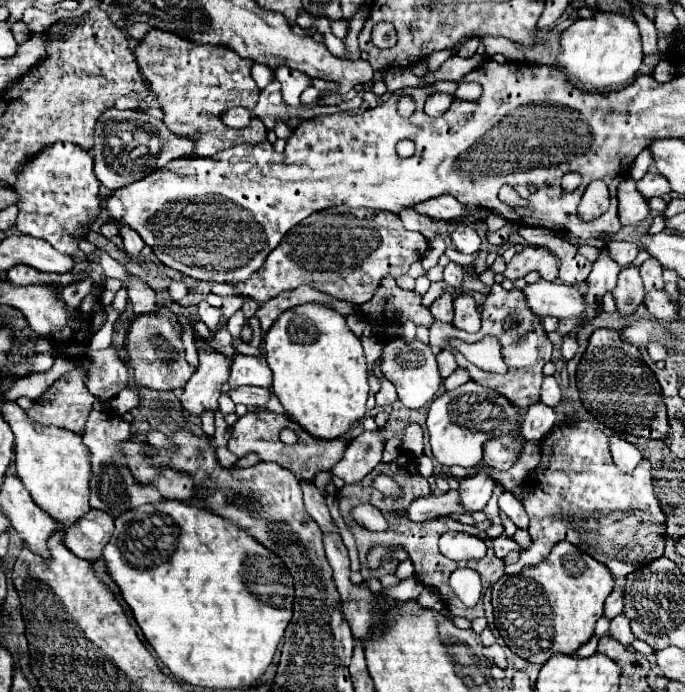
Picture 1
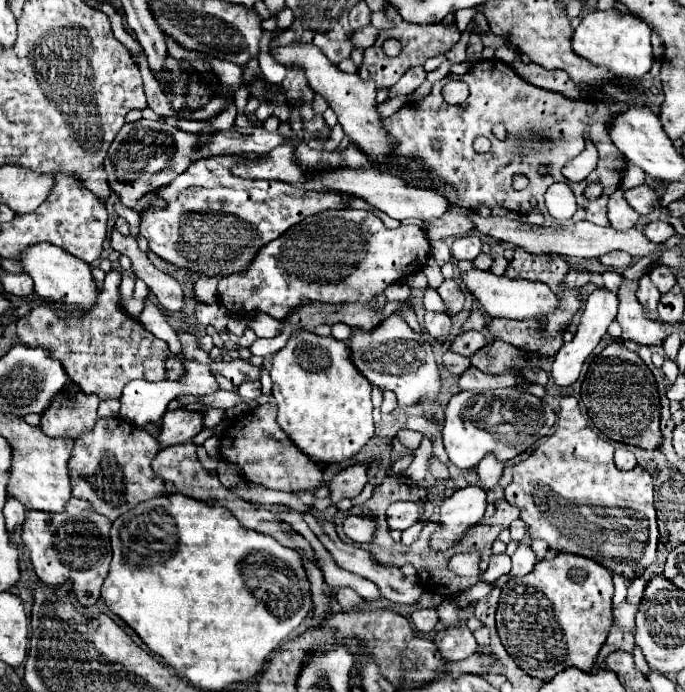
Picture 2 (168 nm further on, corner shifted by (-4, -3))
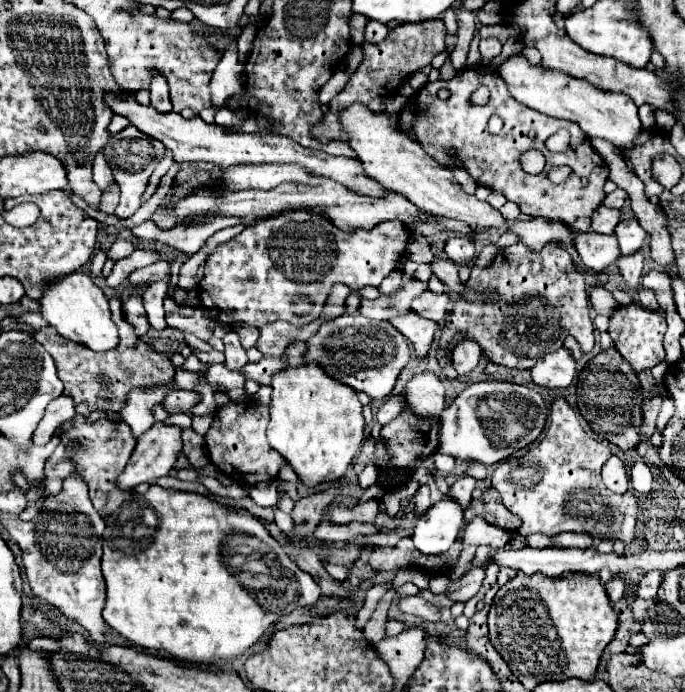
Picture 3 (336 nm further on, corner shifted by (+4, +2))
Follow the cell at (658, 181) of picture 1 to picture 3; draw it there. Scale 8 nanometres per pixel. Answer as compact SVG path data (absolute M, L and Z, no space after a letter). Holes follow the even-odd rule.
M616 188L614 192L610 192L610 194L606 194L606 198L604 198L604 206L608 206L608 208L622 208L624 206L624 202L628 200L628 192L626 190L622 190L622 188Z

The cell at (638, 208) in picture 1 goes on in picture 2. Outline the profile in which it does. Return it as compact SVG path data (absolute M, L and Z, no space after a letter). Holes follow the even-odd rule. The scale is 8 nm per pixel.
M616 189L610 197L608 197L608 221L614 229L624 231L624 229L632 229L638 221L638 213L626 203L626 199L622 197L622 189Z

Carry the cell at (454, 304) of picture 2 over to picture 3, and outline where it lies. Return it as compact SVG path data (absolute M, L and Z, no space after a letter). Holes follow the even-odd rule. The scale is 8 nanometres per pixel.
M424 290L416 300L412 300L410 308L424 318L442 322L448 318L448 304L450 304L450 296L446 292L436 294L432 290Z

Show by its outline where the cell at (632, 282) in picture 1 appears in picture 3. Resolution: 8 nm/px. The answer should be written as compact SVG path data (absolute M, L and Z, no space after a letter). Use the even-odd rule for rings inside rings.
M628 304L628 306L618 306L612 312L610 318L610 328L608 328L616 350L632 364L636 372L650 370L658 362L664 360L664 348L662 348L662 338L666 332L666 320L657 310L649 310L638 306L638 304Z

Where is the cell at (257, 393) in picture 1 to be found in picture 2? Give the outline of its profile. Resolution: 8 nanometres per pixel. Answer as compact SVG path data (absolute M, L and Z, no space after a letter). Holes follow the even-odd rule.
M216 391L208 397L200 397L200 403L204 407L216 407L216 409L228 409L236 403L240 403L240 395L238 393L228 393L228 391Z

